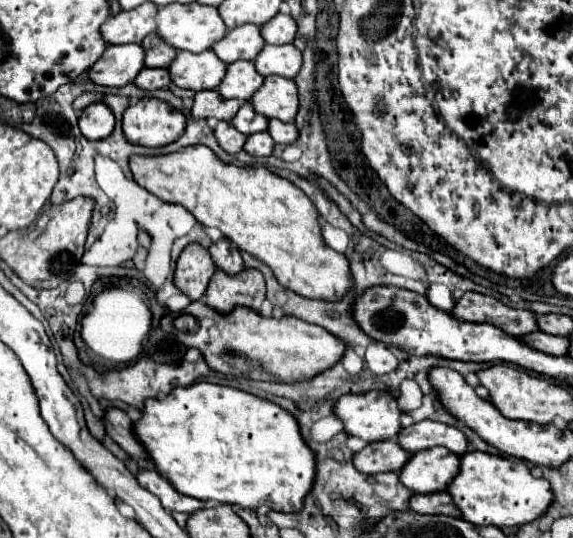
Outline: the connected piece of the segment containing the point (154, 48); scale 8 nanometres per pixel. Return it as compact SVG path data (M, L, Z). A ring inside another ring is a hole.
M155 33L147 35L141 47L145 51L145 67L169 67L169 61L177 55L177 51L169 49L169 45L165 45Z

